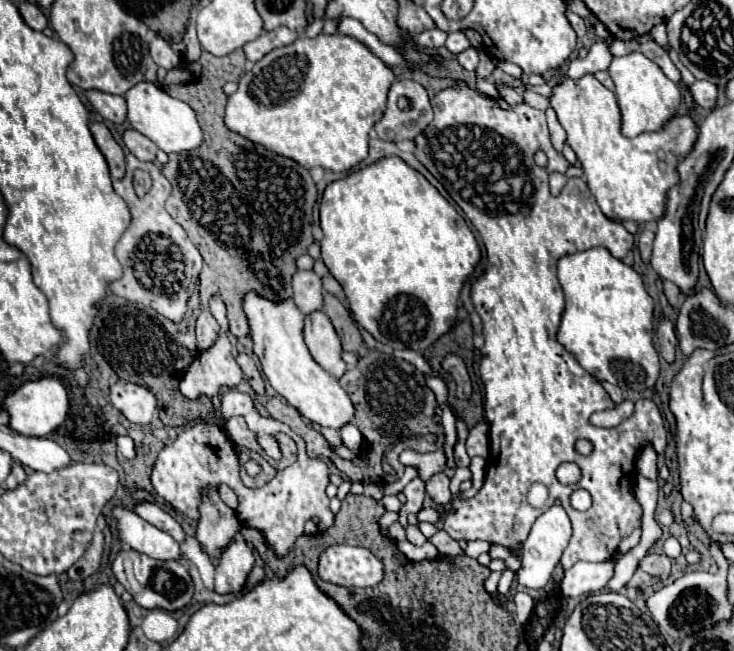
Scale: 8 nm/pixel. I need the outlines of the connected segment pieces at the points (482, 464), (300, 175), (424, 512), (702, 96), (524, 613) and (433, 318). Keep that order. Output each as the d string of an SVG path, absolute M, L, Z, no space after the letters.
M476 456L471 459L469 468L472 473L473 486L467 492L463 492L461 498L470 499L477 494L478 490L480 490L484 483L486 466L488 466L488 461L482 457Z
M238 48L236 52L230 52L228 56L212 56L208 52L202 52L198 62L188 62L180 70L170 70L166 80L162 82L162 88L186 102L198 116L200 128L204 132L204 142L200 148L186 152L186 154L170 154L168 164L162 168L162 174L172 184L172 194L166 200L168 214L186 230L192 244L200 250L204 258L204 268L200 272L200 302L202 302L202 314L196 320L196 338L198 338L198 352L208 350L216 342L216 320L208 310L208 300L212 294L220 294L228 308L228 320L230 320L230 332L234 336L248 336L248 318L242 310L242 298L248 292L256 292L258 296L264 296L266 300L280 302L292 298L292 276L296 272L296 258L308 252L308 246L314 242L312 236L312 208L316 204L316 186L306 168L296 164L290 158L272 154L264 146L258 146L232 130L224 126L224 106L226 106L226 94L222 92L222 86L226 82L238 80L244 70L244 52Z
M422 508L422 510L418 512L418 520L422 520L422 522L438 524L440 518L442 518L442 514L440 514L436 508Z
M694 82L690 86L692 90L692 96L694 100L706 108L706 110L712 110L716 106L716 100L718 100L718 86L712 84L712 82Z
M516 592L514 594L514 602L516 602L516 620L520 622L520 624L524 624L528 618L530 618L530 614L532 614L532 610L534 610L534 600L532 600L532 596L530 594L526 594L526 592Z
M388 156L388 158L378 160L376 164L370 164L370 166L362 168L362 170L358 170L358 172L348 174L348 178L342 178L342 180L336 180L336 182L328 184L328 188L324 190L322 202L320 202L320 224L322 224L322 232L324 232L324 238L322 238L322 260L324 260L326 268L330 270L330 274L344 288L344 292L348 296L348 302L350 302L350 310L352 310L354 320L364 330L368 330L376 340L388 344L390 348L398 348L398 350L408 348L408 350L422 352L422 350L432 346L442 334L446 334L452 328L452 324L456 320L456 302L458 302L460 290L462 290L466 278L474 272L474 268L480 262L482 254L480 254L480 246L478 246L472 230L468 228L466 220L456 212L456 208L418 170L410 168L398 156Z

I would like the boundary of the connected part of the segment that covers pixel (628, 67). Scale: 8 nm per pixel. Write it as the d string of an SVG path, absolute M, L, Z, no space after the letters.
M632 52L620 58L614 58L608 68L614 86L616 86L616 98L622 110L622 134L624 136L638 136L642 132L654 132L664 126L664 122L676 114L682 96L678 86L666 78L662 68L648 60L640 52Z

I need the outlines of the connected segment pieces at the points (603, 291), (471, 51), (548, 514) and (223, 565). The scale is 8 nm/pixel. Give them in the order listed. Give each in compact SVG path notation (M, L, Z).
M592 248L592 250L584 250L578 254L560 258L558 280L566 296L566 308L558 330L558 342L568 352L572 352L580 362L580 366L592 376L602 378L610 384L616 384L622 390L634 390L634 392L652 390L660 372L658 352L652 346L654 300L646 292L640 274L634 272L624 262L616 260L606 248Z
M468 48L462 54L458 54L458 62L460 62L460 66L464 70L476 70L476 66L478 66L478 52L476 52L476 48Z
M552 506L548 508L532 526L526 542L524 542L524 554L522 554L522 564L520 564L520 570L516 572L516 578L518 578L518 584L524 586L524 588L532 588L532 590L540 590L544 588L550 578L552 578L552 572L556 568L556 564L560 562L560 556L564 552L564 548L568 546L568 540L572 536L572 524L570 524L570 518L568 514L564 512L562 506Z
M232 542L220 556L218 566L216 566L216 592L218 594L236 594L246 586L248 574L254 568L254 556L252 548L246 542Z

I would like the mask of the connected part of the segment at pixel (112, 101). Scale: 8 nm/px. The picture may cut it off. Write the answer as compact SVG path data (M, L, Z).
M90 90L86 92L86 96L90 104L94 106L94 110L102 114L102 118L114 124L122 124L126 120L126 100L122 96L114 96L114 94L98 92L98 90Z

